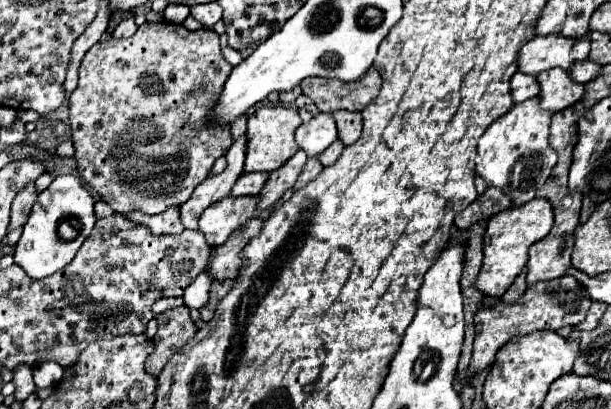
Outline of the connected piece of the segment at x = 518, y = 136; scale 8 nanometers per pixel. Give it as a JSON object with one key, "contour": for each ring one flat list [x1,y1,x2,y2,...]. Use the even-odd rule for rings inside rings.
{"contour":[[537,97,515,103,509,113,489,125,477,143,477,173,487,181,487,185,499,187,505,195,509,195,515,205,531,201,535,191,547,181,553,165,557,163,557,153,549,149,547,143,551,115,551,111,539,107]]}

